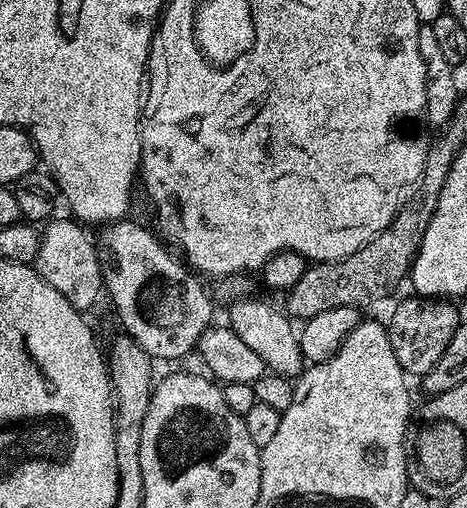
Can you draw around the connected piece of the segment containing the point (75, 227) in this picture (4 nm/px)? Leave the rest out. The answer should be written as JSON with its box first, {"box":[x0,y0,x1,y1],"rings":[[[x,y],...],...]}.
{"box":[35,217,103,313],"rings":[[[57,217],[46,222],[41,231],[41,244],[35,260],[37,272],[43,281],[47,281],[51,289],[59,289],[59,293],[71,301],[73,308],[82,313],[88,312],[88,307],[95,306],[97,298],[103,295],[103,263],[97,260],[99,247],[95,239],[84,230],[88,231],[72,217]]]}

